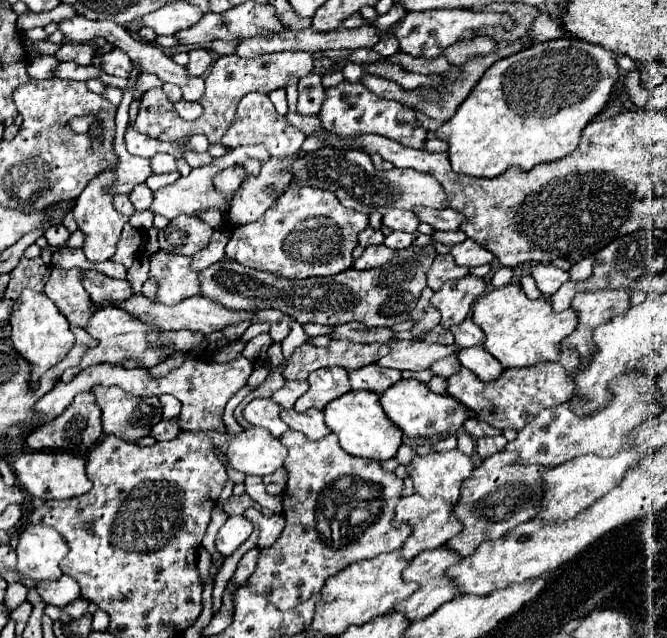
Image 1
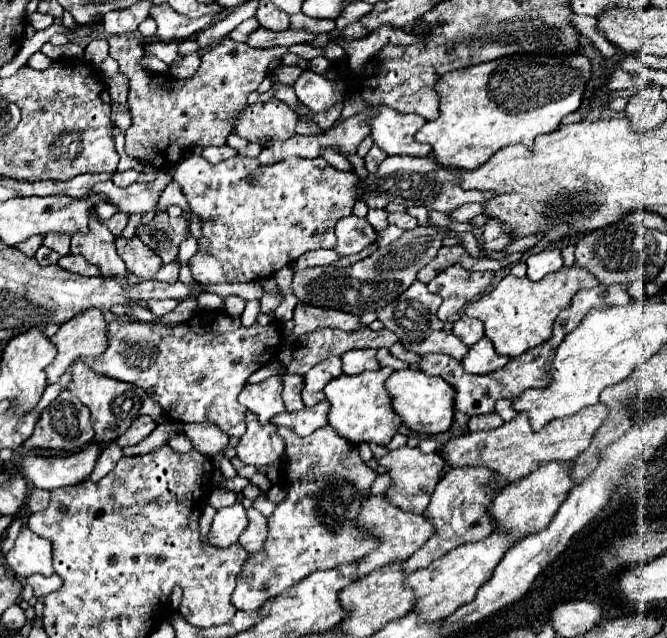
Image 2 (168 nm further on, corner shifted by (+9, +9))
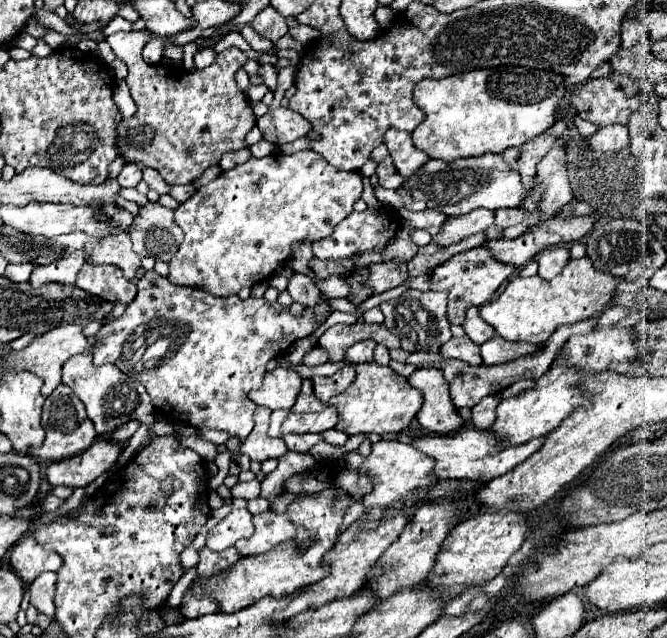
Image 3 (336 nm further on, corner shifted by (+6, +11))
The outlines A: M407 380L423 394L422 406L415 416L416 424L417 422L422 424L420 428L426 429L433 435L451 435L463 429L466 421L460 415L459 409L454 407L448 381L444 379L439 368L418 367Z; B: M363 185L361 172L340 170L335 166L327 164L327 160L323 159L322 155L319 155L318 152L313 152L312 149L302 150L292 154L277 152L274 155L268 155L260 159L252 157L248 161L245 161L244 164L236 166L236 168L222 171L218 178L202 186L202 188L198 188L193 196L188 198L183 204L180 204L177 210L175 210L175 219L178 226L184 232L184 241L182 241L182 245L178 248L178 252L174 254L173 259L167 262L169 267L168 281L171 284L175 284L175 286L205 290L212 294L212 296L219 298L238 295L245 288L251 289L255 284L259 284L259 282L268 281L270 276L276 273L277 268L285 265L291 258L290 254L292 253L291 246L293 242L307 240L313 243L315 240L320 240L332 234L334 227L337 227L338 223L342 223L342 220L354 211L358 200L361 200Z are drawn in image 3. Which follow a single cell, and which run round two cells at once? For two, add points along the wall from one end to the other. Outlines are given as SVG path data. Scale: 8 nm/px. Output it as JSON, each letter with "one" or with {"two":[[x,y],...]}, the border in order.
{"A":"one","B":"one"}

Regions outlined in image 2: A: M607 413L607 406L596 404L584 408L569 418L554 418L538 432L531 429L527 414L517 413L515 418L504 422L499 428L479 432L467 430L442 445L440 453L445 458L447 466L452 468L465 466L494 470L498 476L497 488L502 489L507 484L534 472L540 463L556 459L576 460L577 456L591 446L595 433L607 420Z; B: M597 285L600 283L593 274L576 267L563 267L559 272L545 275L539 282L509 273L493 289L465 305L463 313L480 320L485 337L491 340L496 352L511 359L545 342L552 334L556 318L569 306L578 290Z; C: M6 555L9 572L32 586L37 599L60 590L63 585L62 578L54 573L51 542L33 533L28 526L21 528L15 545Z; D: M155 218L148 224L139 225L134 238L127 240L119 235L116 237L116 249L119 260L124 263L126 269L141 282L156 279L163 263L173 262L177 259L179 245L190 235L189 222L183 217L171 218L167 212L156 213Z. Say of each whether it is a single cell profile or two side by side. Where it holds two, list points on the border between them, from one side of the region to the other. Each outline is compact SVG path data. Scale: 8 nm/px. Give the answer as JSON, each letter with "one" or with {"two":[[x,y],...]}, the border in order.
{"A":"one","B":"one","C":{"two":[[54,573],[51,575],[31,573],[21,580]]},"D":{"two":[[135,235],[150,247],[163,262]]}}

